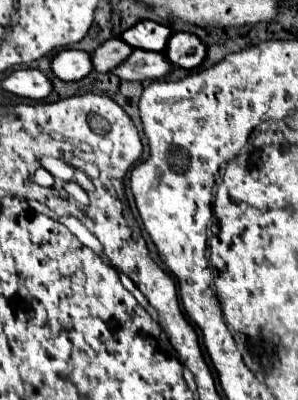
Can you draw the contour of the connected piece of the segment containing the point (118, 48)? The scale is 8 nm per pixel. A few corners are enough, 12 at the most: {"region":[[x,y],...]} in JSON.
{"region":[[111,38],[93,54],[95,72],[111,72],[133,52]]}

